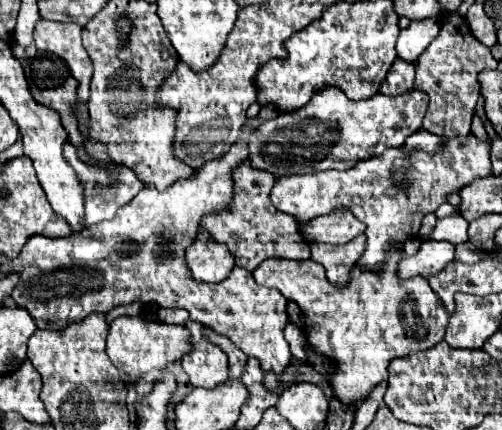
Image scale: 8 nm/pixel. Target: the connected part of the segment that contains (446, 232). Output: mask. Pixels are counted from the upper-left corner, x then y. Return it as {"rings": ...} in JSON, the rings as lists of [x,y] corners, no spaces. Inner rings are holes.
{"rings":[[[462,216],[438,219],[429,239],[448,241],[454,245],[464,243],[469,240],[468,226],[469,223]]]}

